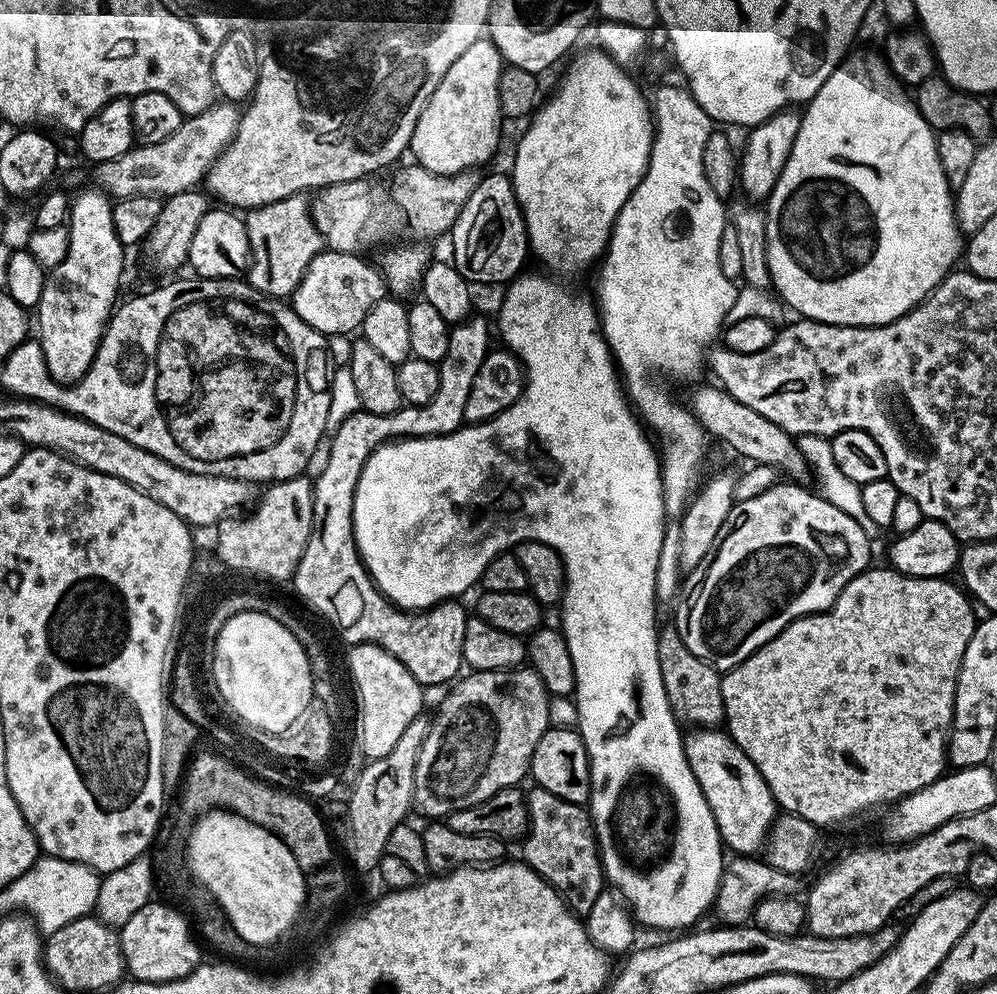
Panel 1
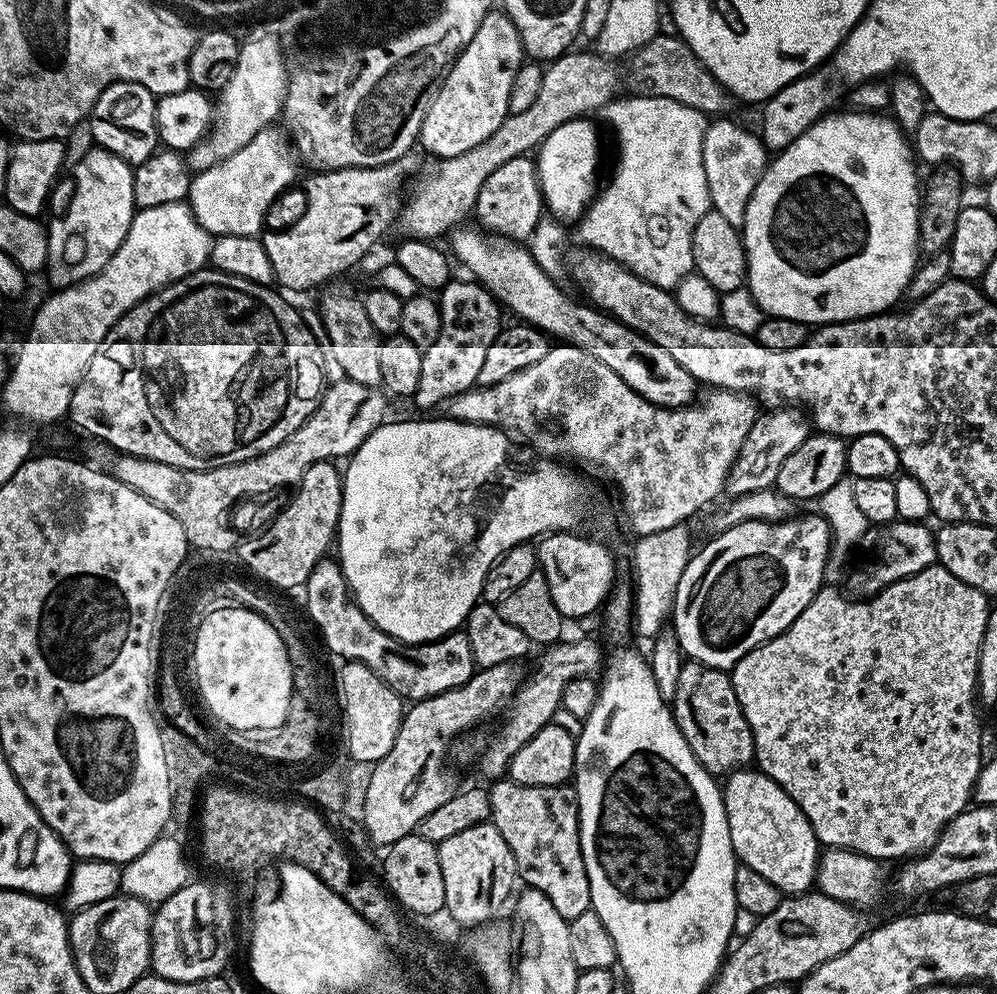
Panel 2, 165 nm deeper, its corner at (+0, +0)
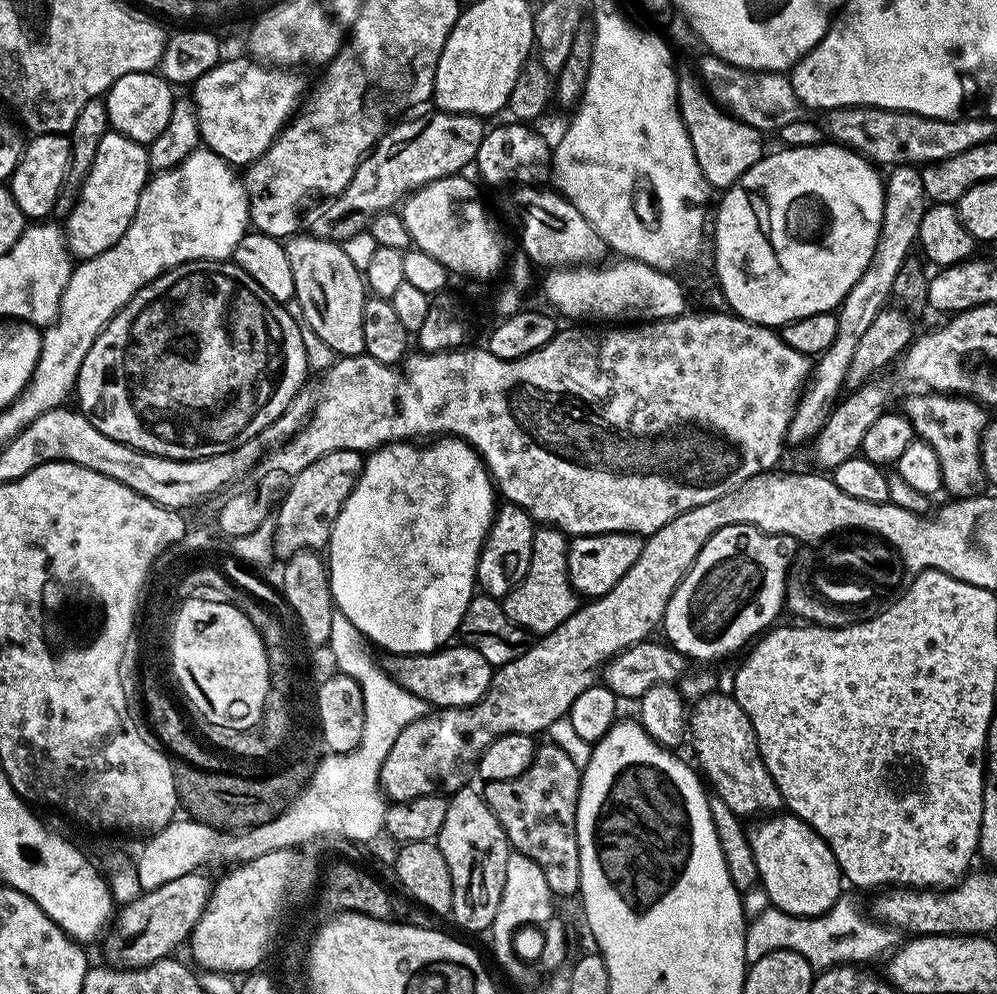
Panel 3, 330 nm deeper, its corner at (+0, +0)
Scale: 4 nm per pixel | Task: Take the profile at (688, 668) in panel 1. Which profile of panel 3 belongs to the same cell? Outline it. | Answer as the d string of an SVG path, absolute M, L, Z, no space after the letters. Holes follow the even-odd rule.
M724 690L714 691L691 705L690 744L692 740L692 748L696 751L697 761L695 760L695 763L698 765L703 779L710 785L715 799L726 802L726 806L730 806L730 810L734 810L736 816L749 818L748 816L754 815L755 812L764 812L760 814L779 813L785 807L785 802L780 796L780 791L770 770L766 770L766 762L762 758L758 738L754 734L754 726L746 714L746 710L742 710L742 706L736 701L735 695L725 692Z

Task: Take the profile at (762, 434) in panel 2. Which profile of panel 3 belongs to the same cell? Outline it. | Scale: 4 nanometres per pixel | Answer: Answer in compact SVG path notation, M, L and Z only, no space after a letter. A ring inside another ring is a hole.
M897 164L889 172L892 173L883 181L882 226L872 264L865 270L860 281L853 286L851 294L844 299L844 303L838 309L836 316L838 334L832 345L825 350L824 355L815 361L810 383L803 389L788 427L786 440L789 445L806 442L808 444L823 428L833 408L841 399L840 388L845 387L844 379L848 373L850 358L854 358L858 341L862 339L862 334L866 334L870 322L874 322L874 318L878 318L880 311L889 303L894 278L898 278L898 270L910 259L917 247L918 226L922 226L922 214L926 207L926 197L920 177L921 169L911 164Z

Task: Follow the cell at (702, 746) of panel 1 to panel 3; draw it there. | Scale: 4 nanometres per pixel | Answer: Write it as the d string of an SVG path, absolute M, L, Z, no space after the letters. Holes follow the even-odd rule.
M772 814L755 829L751 829L748 841L754 850L754 862L758 862L760 884L768 895L769 905L780 908L786 914L796 916L818 916L830 910L842 895L842 873L830 846L805 820L791 814Z

